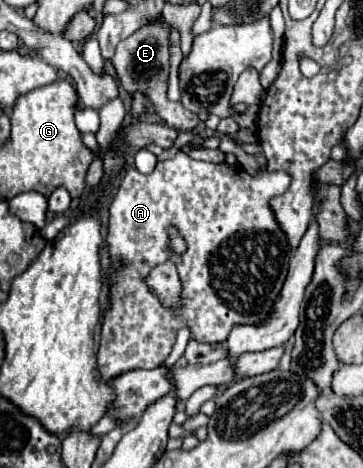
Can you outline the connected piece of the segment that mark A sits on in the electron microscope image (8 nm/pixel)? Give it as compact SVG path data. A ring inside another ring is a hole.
M178 153L174 159L168 159L168 161L158 161L156 169L150 173L150 175L142 175L138 169L128 169L120 187L118 187L118 193L114 195L112 203L110 203L110 225L108 225L108 235L106 235L106 243L108 243L108 251L110 251L110 257L112 259L122 259L124 261L124 269L114 273L112 275L112 289L110 289L110 303L112 303L112 309L106 311L106 315L102 317L102 329L100 329L100 347L98 347L98 371L102 375L102 381L110 381L114 379L116 375L124 373L124 371L130 371L130 369L150 369L150 367L158 367L164 363L164 359L170 355L172 351L172 345L176 341L176 331L180 327L190 327L192 331L192 337L196 341L202 341L202 343L222 343L230 329L236 325L236 323L258 323L262 321L268 311L272 309L272 303L274 299L278 297L278 291L286 279L286 267L288 267L288 261L290 261L290 255L292 255L292 249L288 247L286 243L286 235L282 235L276 219L274 219L274 213L268 205L268 201L274 197L274 195L280 195L282 191L286 191L286 187L290 185L290 175L288 173L268 173L268 171L262 171L258 177L234 177L234 187L232 191L226 189L226 195L224 195L224 165L216 165L216 163L210 163L205 161L199 161L190 159L186 153ZM168 227L174 227L178 231L178 235L186 241L186 251L184 253L172 253L170 251L170 237L168 237ZM170 259L176 269L178 269L178 275L180 275L180 281L182 281L182 297L184 297L184 307L178 309L178 311L170 311L166 307L162 307L162 303L158 303L158 299L154 297L154 293L146 287L146 283L142 281L148 271L156 265L156 263L162 263Z

